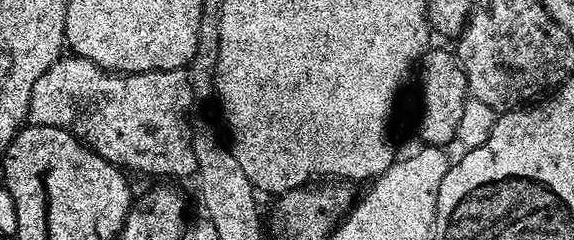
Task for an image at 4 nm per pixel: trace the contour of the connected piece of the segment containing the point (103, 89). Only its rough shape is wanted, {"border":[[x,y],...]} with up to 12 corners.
{"border":[[62,55],[28,124],[122,170],[197,172],[185,69]]}

